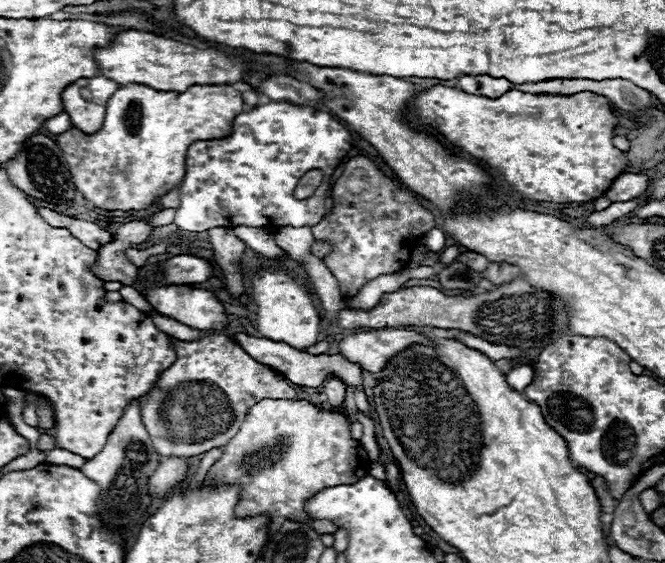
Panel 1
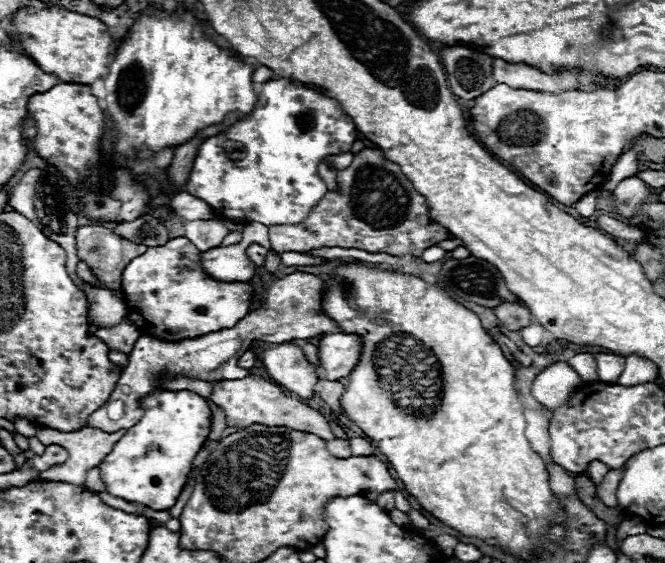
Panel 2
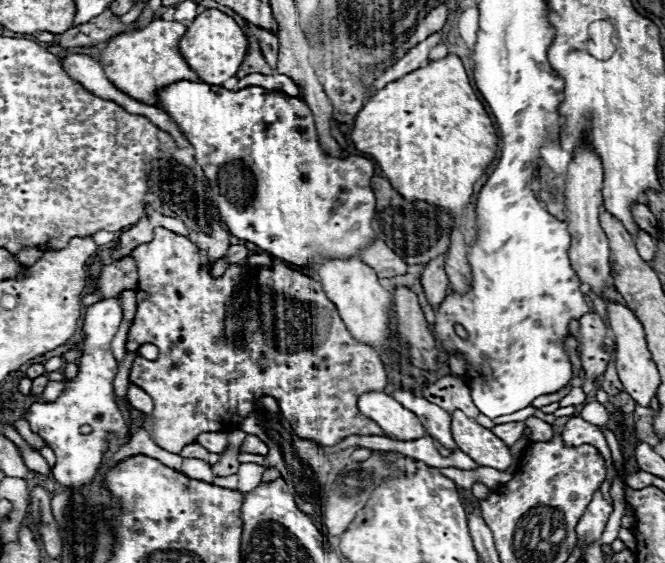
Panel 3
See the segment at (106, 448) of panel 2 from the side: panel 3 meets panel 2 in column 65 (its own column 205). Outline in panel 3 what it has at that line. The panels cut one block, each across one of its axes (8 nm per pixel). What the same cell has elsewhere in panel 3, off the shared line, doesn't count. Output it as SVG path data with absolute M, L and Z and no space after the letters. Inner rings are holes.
M202 432L202 434L198 434L196 442L202 444L206 450L218 452L218 454L224 452L226 446L228 446L228 440L226 440L224 432ZM184 460L180 472L184 472L186 476L192 476L194 480L204 480L204 482L214 480L214 474L204 460Z

